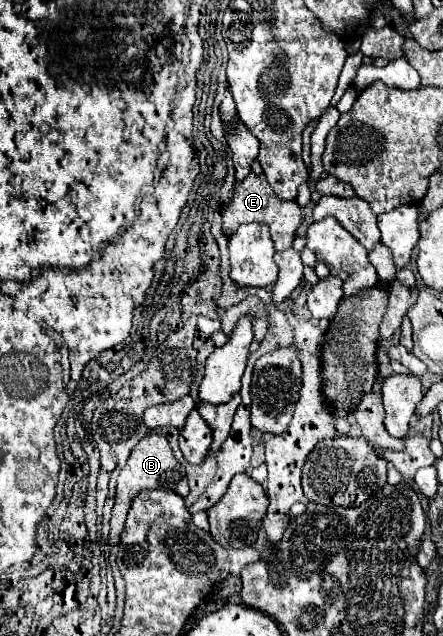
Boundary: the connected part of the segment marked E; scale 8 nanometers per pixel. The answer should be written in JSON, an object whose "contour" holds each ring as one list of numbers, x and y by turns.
{"contour":[[250,171,246,175,246,179,242,183,236,183,232,193,230,193,230,203,222,213,222,233,226,237,234,235,236,229,242,223,264,223,270,229,270,237,276,243,274,249,276,251,283,251,292,247,292,241,296,237,296,229,302,223,302,209,298,207,296,201,284,201,280,199,272,187,268,185,268,181,264,179,264,175,256,175,254,171]]}

